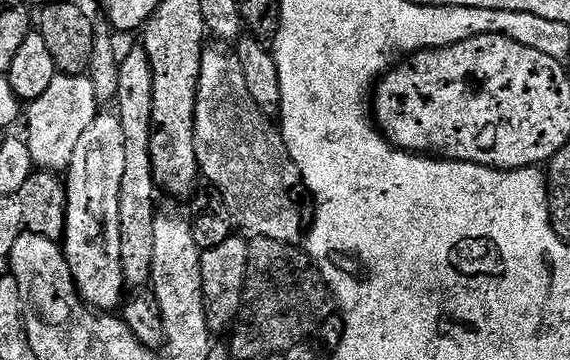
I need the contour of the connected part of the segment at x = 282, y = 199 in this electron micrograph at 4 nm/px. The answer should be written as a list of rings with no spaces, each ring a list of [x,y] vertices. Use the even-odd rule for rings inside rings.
[[[207,46],[202,53],[194,110],[194,144],[201,178],[220,193],[233,222],[251,231],[251,236],[301,244],[304,223],[302,227],[302,215],[294,204],[294,190],[300,187],[296,161],[292,161],[275,120],[252,101],[238,56],[229,46],[214,46],[218,47]]]

